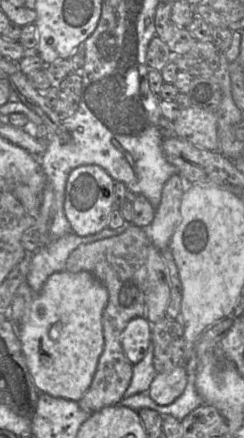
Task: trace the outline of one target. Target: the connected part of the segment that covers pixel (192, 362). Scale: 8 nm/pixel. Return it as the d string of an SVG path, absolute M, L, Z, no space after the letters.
M196 347L193 351L193 358L189 360L187 365L187 385L185 390L172 404L167 406L160 406L157 404L157 412L162 415L164 421L164 415L171 415L178 420L183 420L190 412L199 407L203 401L201 396L198 394L195 386L197 369L197 356Z

